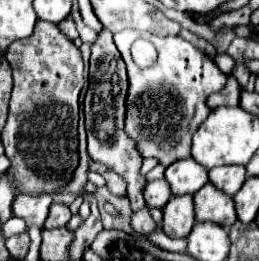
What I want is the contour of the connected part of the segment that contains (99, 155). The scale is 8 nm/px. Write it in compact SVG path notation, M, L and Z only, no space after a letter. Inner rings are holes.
M101 31L95 39L95 43L91 45L91 59L89 59L89 87L85 93L85 101L83 101L83 111L85 111L85 131L87 131L87 153L93 161L99 161L103 165L107 165L109 169L113 169L115 173L119 173L125 181L127 181L127 195L131 199L131 209L145 209L145 199L143 199L143 185L145 185L145 177L139 173L141 167L141 157L139 153L135 153L135 143L123 133L123 117L125 117L125 93L127 93L127 71L125 71L125 63L121 59L121 53L117 51L115 43L113 43L113 35L109 31Z

